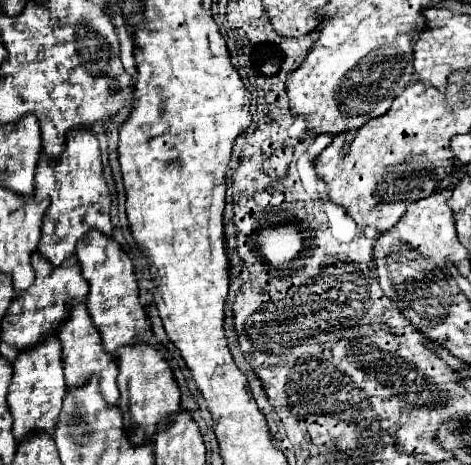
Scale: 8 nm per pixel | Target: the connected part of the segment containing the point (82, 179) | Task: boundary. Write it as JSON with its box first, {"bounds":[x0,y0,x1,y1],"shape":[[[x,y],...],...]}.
{"bounds":[35,130,111,264],"shape":[[[71,130],[71,134],[67,134],[67,150],[61,154],[59,162],[43,162],[43,156],[41,156],[37,174],[35,174],[35,202],[41,202],[45,198],[49,198],[51,204],[43,216],[43,238],[39,242],[37,252],[51,264],[63,264],[65,260],[69,260],[75,254],[75,244],[89,230],[99,230],[111,236],[111,218],[109,218],[111,198],[109,198],[107,184],[101,170],[99,142],[91,130]]]}

